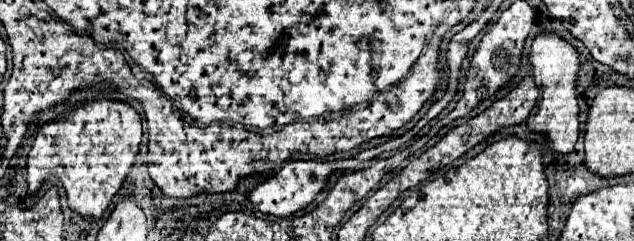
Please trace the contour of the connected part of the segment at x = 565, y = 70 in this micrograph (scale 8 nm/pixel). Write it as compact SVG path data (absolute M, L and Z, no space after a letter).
M542 32L532 42L530 52L532 62L532 78L540 90L536 110L532 110L530 118L526 120L526 126L532 132L548 136L552 152L562 158L574 150L574 144L578 140L578 96L576 96L576 72L578 72L578 54L576 50L564 42L554 32Z

